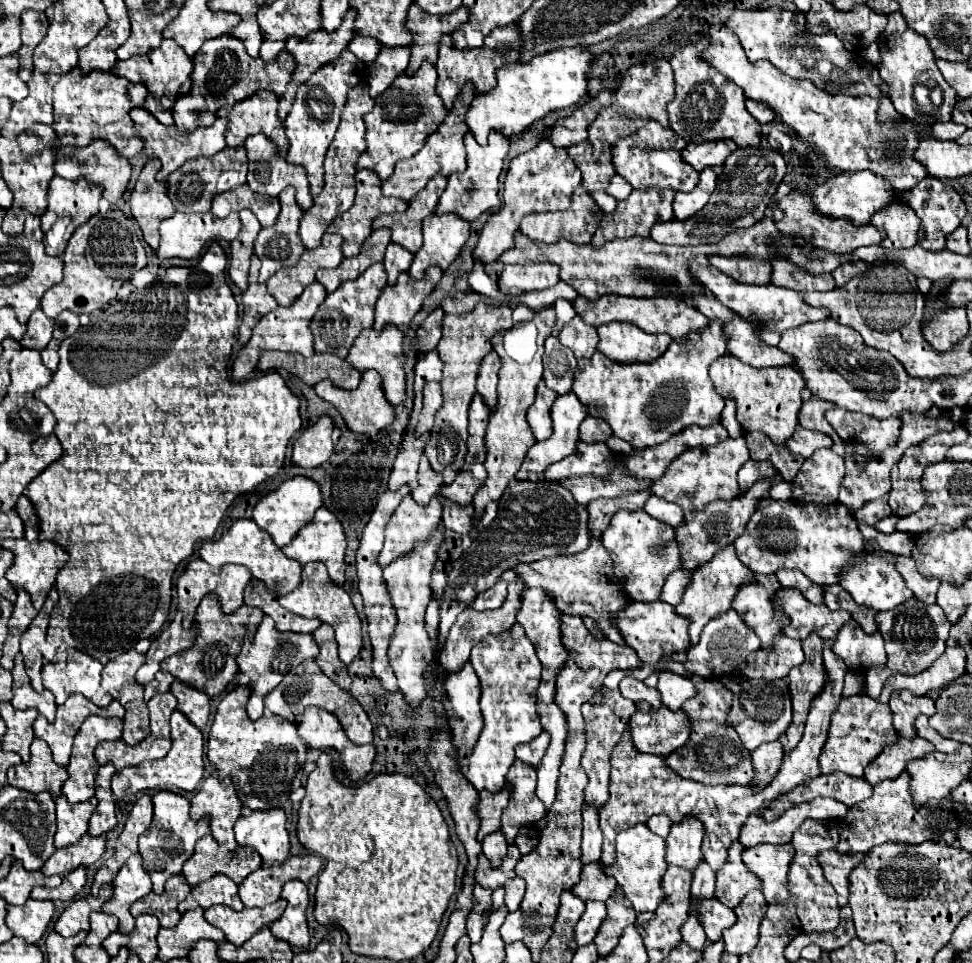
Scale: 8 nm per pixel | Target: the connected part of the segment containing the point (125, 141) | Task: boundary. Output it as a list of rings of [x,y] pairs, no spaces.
[[[75,66],[71,72],[59,76],[59,80],[53,84],[53,128],[63,146],[87,146],[91,140],[101,138],[115,146],[121,156],[133,158],[143,152],[143,138],[139,132],[135,132],[129,112],[135,106],[143,106],[143,100],[147,100],[145,84],[131,84],[129,80],[123,80],[123,76],[113,76],[113,72],[103,70],[83,74],[81,68]]]

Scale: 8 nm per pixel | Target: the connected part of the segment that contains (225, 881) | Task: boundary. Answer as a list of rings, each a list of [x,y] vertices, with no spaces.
[[[215,874],[211,880],[195,886],[191,890],[191,896],[201,908],[209,908],[213,904],[227,904],[233,910],[243,910],[237,884],[223,874]]]

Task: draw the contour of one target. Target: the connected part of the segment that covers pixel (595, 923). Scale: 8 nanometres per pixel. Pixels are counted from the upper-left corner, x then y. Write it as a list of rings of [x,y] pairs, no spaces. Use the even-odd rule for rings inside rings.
[[[587,902],[587,908],[583,912],[583,916],[579,918],[577,926],[575,926],[575,942],[577,946],[585,946],[585,944],[591,944],[595,934],[597,934],[597,928],[601,926],[601,922],[605,920],[605,904],[603,902]]]

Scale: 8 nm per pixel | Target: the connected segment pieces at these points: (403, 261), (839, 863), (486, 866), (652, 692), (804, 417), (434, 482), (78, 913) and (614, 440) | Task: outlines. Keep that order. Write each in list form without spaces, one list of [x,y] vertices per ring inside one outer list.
[[[389,244],[387,246],[387,254],[385,254],[385,270],[387,270],[387,284],[395,284],[399,272],[409,270],[413,260],[413,254],[407,252],[407,248],[399,248],[399,244]]]
[[[825,850],[819,854],[819,864],[823,866],[825,878],[837,890],[840,907],[848,904],[850,896],[849,875],[861,860],[863,860],[863,854],[851,856],[851,854],[839,854],[837,850]]]
[[[515,844],[509,846],[507,856],[505,856],[505,860],[499,868],[491,868],[489,860],[483,854],[479,854],[479,866],[477,866],[477,872],[475,872],[477,884],[481,884],[487,890],[501,888],[509,878],[515,878],[515,864],[517,864],[519,858],[521,858],[521,852]]]
[[[623,678],[621,684],[619,684],[619,690],[625,698],[629,698],[631,702],[647,702],[651,708],[659,708],[661,704],[661,696],[659,696],[659,690],[655,688],[649,688],[645,686],[643,682],[635,680],[635,678]]]
[[[811,396],[811,398],[803,404],[803,408],[799,410],[799,412],[801,412],[801,414],[799,414],[799,424],[801,424],[803,428],[811,428],[811,430],[821,430],[821,432],[825,432],[827,436],[833,438],[833,444],[835,444],[835,446],[845,444],[845,442],[833,432],[831,424],[827,424],[827,420],[825,420],[825,412],[827,412],[829,408],[833,408],[831,402],[821,400],[819,396]]]
[[[425,456],[421,458],[419,476],[417,476],[417,478],[419,478],[419,486],[417,486],[411,494],[413,494],[413,500],[415,500],[419,506],[425,506],[425,504],[439,492],[443,478],[441,478],[441,474],[433,472],[433,468],[431,468],[431,464],[429,464],[429,460],[427,460]]]
[[[93,894],[73,900],[55,922],[55,930],[61,936],[75,936],[79,930],[89,930],[89,914],[101,910],[101,904],[103,902]]]
[[[612,435],[607,442],[605,442],[607,446],[609,446],[609,449],[614,453],[619,454],[629,454],[629,452],[632,452],[632,446],[631,444],[627,444],[625,440],[621,440],[621,438],[617,438],[617,436]]]

